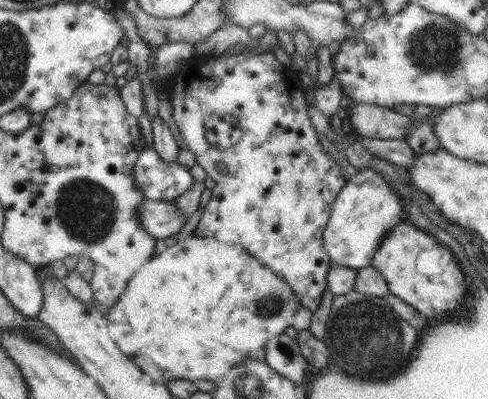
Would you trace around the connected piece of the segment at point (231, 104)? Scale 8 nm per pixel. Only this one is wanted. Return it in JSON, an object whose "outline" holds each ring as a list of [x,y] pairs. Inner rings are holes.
{"outline":[[[236,44],[229,46],[225,52],[218,55],[209,55],[201,57],[197,60],[197,56],[193,59],[188,59],[184,64],[180,65],[180,69],[176,70],[176,75],[167,84],[164,84],[164,93],[168,93],[168,101],[172,103],[172,125],[176,125],[176,133],[180,133],[184,139],[185,147],[194,153],[195,164],[200,165],[207,176],[216,182],[216,186],[211,190],[211,199],[200,217],[199,223],[192,235],[196,237],[213,237],[222,243],[230,245],[241,245],[248,255],[252,255],[260,263],[269,267],[278,277],[292,288],[292,291],[299,296],[299,300],[304,308],[310,309],[313,314],[320,305],[322,294],[326,291],[326,276],[330,269],[331,261],[329,255],[323,248],[322,234],[325,230],[325,225],[328,223],[330,214],[332,214],[332,205],[336,200],[340,190],[344,187],[345,178],[340,166],[331,158],[324,150],[324,147],[318,142],[318,133],[312,128],[310,118],[308,118],[308,102],[303,95],[299,95],[299,90],[302,88],[303,80],[297,76],[296,71],[292,67],[288,67],[278,62],[273,52],[263,52],[253,55],[245,52],[245,47],[248,45]],[[229,113],[232,114],[240,124],[242,129],[241,141],[235,146],[224,149],[216,149],[210,146],[204,136],[204,118],[210,114]]]}

